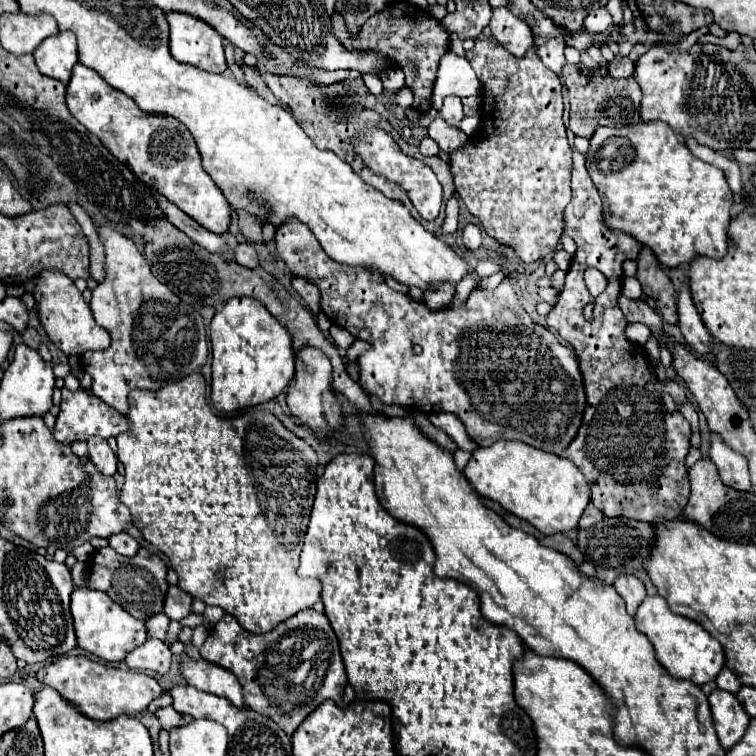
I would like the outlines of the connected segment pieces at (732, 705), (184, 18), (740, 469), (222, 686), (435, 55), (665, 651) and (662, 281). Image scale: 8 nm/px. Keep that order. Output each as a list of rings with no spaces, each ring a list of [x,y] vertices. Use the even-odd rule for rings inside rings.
[[[716,688],[710,696],[710,708],[714,718],[714,728],[722,748],[728,752],[746,732],[750,716],[744,712],[740,702],[732,692]]]
[[[166,12],[166,22],[170,26],[170,54],[184,64],[194,64],[206,72],[222,74],[226,70],[226,58],[222,48],[222,36],[208,26],[204,20],[184,14],[184,12]]]
[[[710,432],[710,460],[716,464],[722,482],[734,490],[750,490],[748,462],[742,454],[734,452],[720,434]]]
[[[184,660],[182,662],[182,674],[188,680],[190,686],[202,690],[202,692],[212,692],[220,698],[226,698],[238,708],[244,708],[244,694],[238,678],[230,674],[230,670],[222,670],[220,666],[214,666],[206,660]]]
[[[396,2],[396,4],[388,6],[386,10],[368,18],[366,24],[360,28],[358,36],[350,36],[346,22],[340,14],[332,15],[331,26],[333,30],[336,30],[338,40],[348,50],[368,50],[370,48],[370,50],[378,50],[378,52],[390,56],[392,62],[396,66],[400,66],[406,74],[406,86],[414,92],[414,108],[418,112],[424,112],[430,108],[430,96],[432,96],[432,86],[436,80],[438,60],[450,46],[450,36],[440,26],[438,20],[430,18],[418,6],[410,6],[408,2]]]
[[[658,594],[646,596],[644,602],[640,604],[634,620],[636,620],[638,630],[646,632],[646,636],[650,638],[650,642],[656,650],[658,662],[662,662],[662,666],[674,678],[690,680],[690,682],[702,686],[710,680],[716,680],[718,672],[724,668],[724,648],[722,648],[722,644],[716,638],[712,638],[698,622],[672,614],[662,596],[658,596]]]
[[[642,246],[636,262],[638,262],[636,278],[638,278],[644,294],[654,298],[658,312],[662,314],[662,318],[668,324],[676,324],[676,320],[678,320],[676,292],[674,292],[674,286],[672,286],[670,278],[662,272],[654,252],[648,246]]]

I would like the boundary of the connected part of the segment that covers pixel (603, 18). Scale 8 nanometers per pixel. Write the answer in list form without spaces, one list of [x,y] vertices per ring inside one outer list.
[[[604,6],[594,10],[594,12],[590,12],[584,18],[584,28],[590,30],[590,32],[604,32],[610,24],[612,24],[612,16],[610,16],[610,12]]]

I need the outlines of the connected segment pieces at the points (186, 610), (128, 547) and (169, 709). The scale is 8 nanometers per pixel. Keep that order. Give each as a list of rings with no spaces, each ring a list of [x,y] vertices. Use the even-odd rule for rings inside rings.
[[[170,586],[164,602],[164,612],[172,620],[182,620],[192,612],[192,596],[180,590],[178,586]]]
[[[120,532],[120,534],[110,536],[108,542],[110,542],[110,548],[112,550],[116,550],[118,554],[128,556],[128,558],[132,558],[136,554],[136,550],[140,548],[140,544],[130,534],[126,534],[126,532]]]
[[[172,705],[158,709],[155,714],[160,721],[162,730],[169,732],[175,726],[184,724],[182,716],[176,712]]]

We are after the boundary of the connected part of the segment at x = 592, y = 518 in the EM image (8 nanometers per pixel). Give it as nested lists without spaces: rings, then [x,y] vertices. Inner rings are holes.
[[[592,504],[586,508],[586,512],[582,514],[582,518],[580,518],[580,524],[578,524],[578,528],[582,528],[582,530],[588,530],[590,526],[594,526],[596,522],[600,522],[604,518],[604,514],[598,510],[598,508],[594,508]]]

